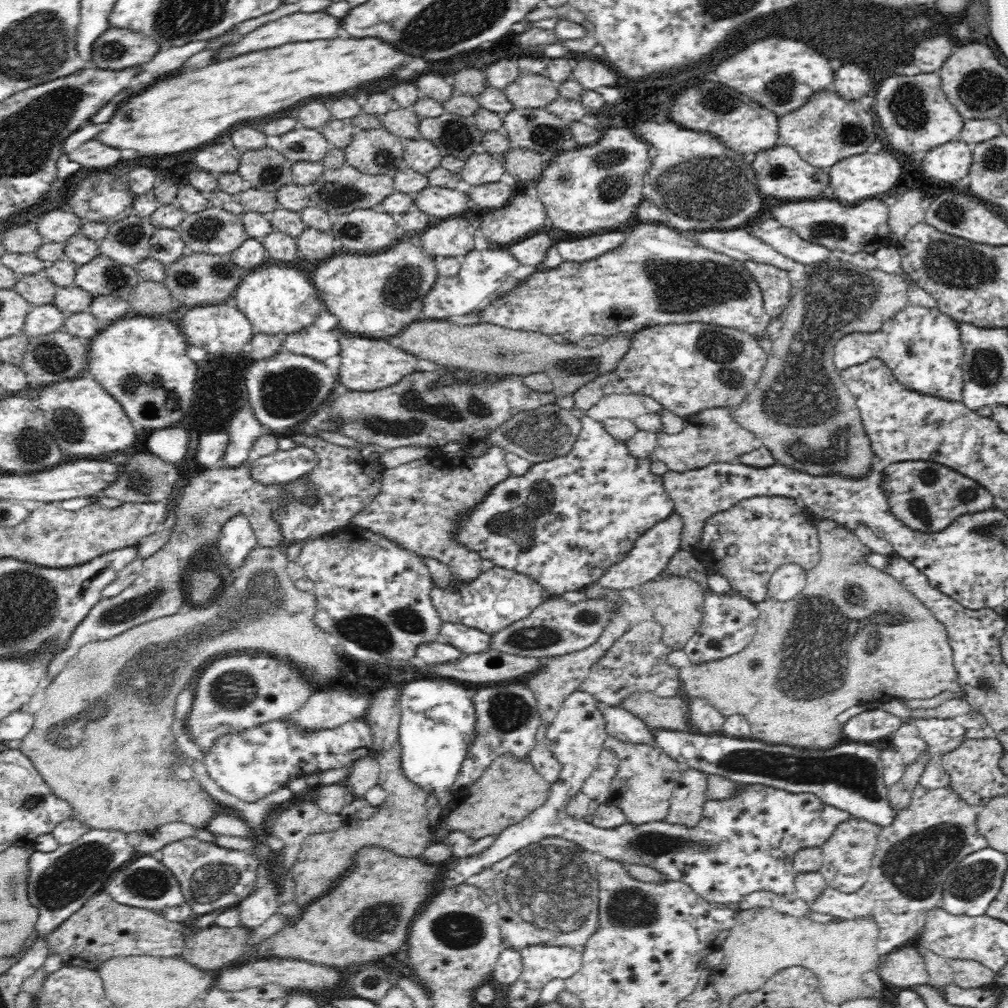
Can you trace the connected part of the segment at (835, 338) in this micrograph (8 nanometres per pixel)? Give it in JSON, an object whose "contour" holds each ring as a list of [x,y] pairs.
{"contour":[[[835,256],[828,258],[824,261],[818,261],[807,265],[800,265],[792,272],[792,286],[793,292],[791,296],[791,302],[785,312],[783,318],[783,327],[779,333],[772,338],[772,347],[767,352],[767,361],[760,375],[756,386],[752,389],[750,394],[738,405],[733,408],[732,416],[736,419],[736,422],[756,435],[756,438],[760,440],[760,445],[768,447],[768,450],[772,453],[773,458],[777,463],[781,463],[783,466],[788,467],[790,471],[799,471],[810,475],[830,475],[836,474],[844,477],[850,477],[850,479],[858,479],[869,474],[873,462],[877,460],[876,454],[873,454],[872,445],[870,445],[869,438],[865,434],[864,427],[862,426],[862,420],[860,412],[857,410],[856,401],[852,393],[843,383],[841,377],[841,371],[835,367],[833,363],[834,345],[846,334],[852,332],[872,333],[883,328],[885,321],[890,320],[900,309],[904,309],[908,302],[909,287],[906,280],[892,273],[881,271],[880,269],[866,269],[853,266],[850,261],[843,256]]]}

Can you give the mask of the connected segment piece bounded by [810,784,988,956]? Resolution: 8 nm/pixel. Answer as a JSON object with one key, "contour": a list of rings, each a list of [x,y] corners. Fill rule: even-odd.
{"contour":[[[920,784],[914,787],[911,801],[902,810],[896,810],[894,820],[880,830],[877,848],[873,854],[868,880],[856,891],[846,894],[832,888],[826,890],[810,905],[812,912],[829,914],[839,919],[870,917],[878,925],[877,952],[891,954],[896,949],[915,945],[926,924],[928,910],[939,906],[944,881],[968,854],[988,847],[988,841],[977,832],[977,808],[968,804],[954,789],[929,789]]]}

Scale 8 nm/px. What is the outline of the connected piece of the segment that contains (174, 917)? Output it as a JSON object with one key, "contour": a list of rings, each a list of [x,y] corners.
{"contour":[[[140,855],[117,869],[105,883],[104,890],[124,906],[158,912],[170,922],[183,923],[194,915],[190,905],[184,899],[178,879],[170,869],[152,855]]]}

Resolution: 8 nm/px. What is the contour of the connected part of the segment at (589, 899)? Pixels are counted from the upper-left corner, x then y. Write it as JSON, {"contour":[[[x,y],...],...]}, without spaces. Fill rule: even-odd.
{"contour":[[[550,837],[528,844],[495,862],[491,869],[495,876],[493,886],[498,896],[495,901],[499,905],[499,927],[504,947],[520,952],[536,944],[575,949],[586,946],[588,938],[592,937],[598,928],[597,865],[604,859],[604,856],[598,853],[581,850],[573,841]]]}

